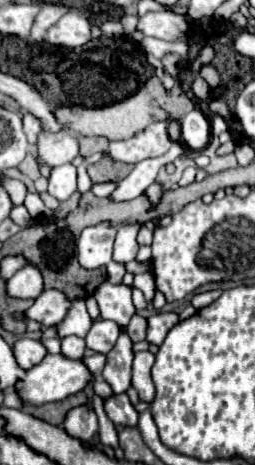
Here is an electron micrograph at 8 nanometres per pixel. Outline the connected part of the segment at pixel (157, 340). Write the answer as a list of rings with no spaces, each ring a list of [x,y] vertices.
[[[161,312],[149,318],[149,328],[147,328],[147,342],[161,346],[167,332],[179,322],[179,316],[173,312]]]

